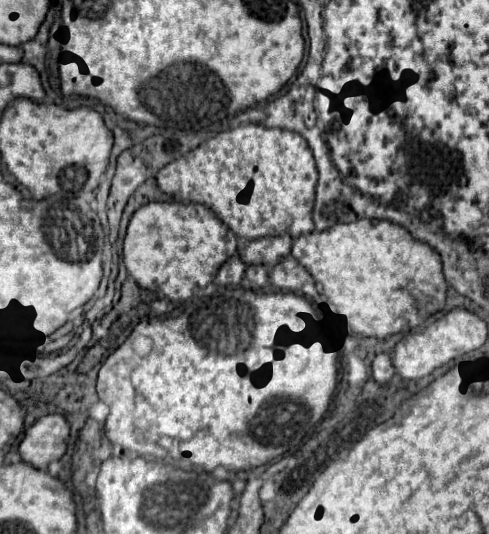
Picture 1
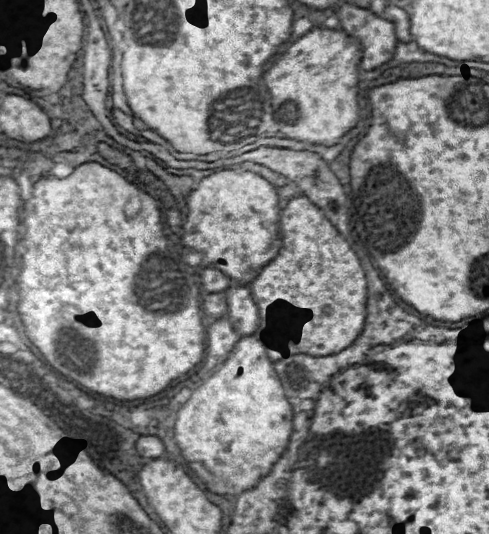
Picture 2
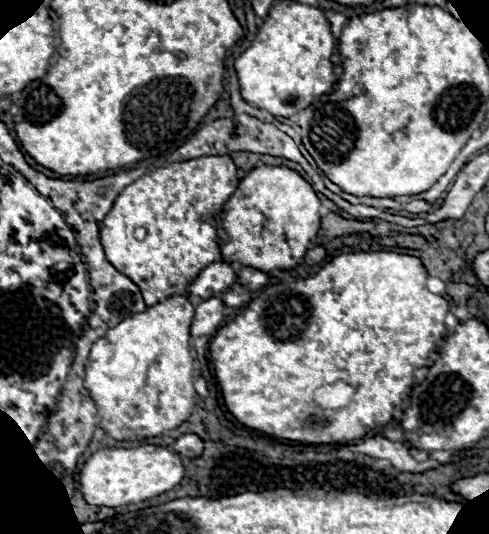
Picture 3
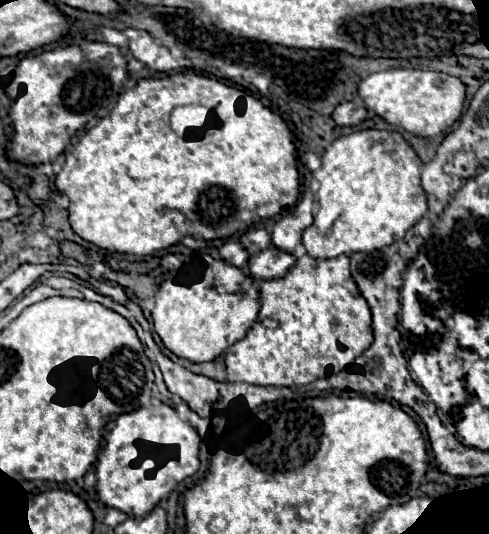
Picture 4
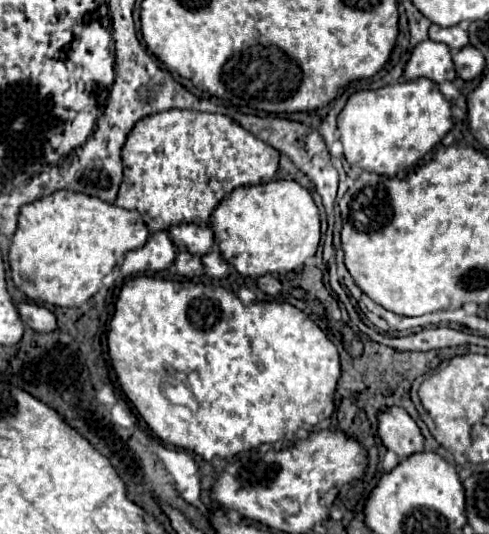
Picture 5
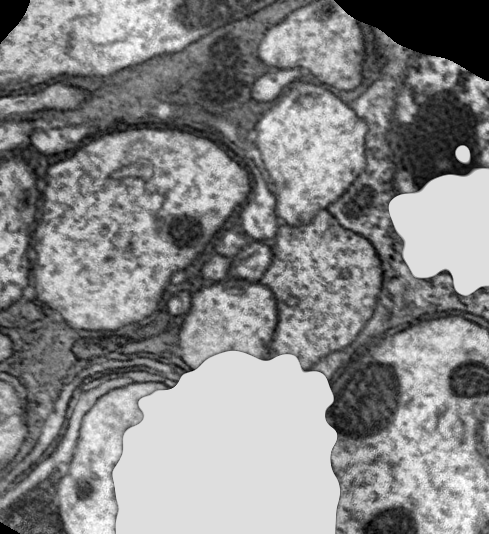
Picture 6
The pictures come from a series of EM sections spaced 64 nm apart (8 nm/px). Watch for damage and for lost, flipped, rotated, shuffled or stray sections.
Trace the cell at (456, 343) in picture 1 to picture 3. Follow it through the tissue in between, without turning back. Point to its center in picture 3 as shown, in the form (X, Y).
(114, 477)

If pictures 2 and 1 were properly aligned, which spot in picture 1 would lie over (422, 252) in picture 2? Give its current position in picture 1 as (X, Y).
(229, 66)

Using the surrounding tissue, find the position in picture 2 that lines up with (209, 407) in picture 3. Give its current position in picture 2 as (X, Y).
(163, 403)

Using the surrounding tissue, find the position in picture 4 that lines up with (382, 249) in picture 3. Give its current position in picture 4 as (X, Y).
(107, 249)

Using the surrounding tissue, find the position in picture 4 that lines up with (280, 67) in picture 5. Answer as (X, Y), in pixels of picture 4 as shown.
(270, 455)

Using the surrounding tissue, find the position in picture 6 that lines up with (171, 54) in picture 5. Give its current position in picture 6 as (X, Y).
(429, 330)

